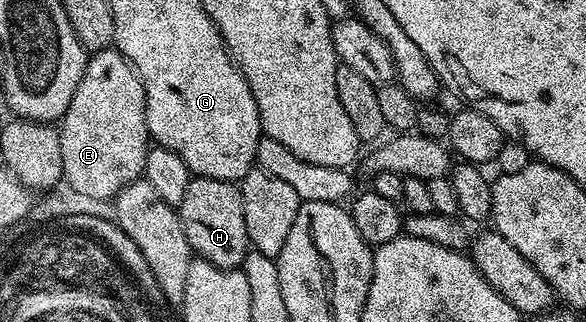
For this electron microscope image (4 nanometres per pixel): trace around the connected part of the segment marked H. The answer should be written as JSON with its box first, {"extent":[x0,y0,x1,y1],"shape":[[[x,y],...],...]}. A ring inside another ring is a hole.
{"extent":[176,175,250,271],"shape":[[[199,175],[191,178],[184,201],[176,208],[184,237],[197,258],[229,271],[241,268],[250,238],[244,221],[244,201],[237,182]]]}

